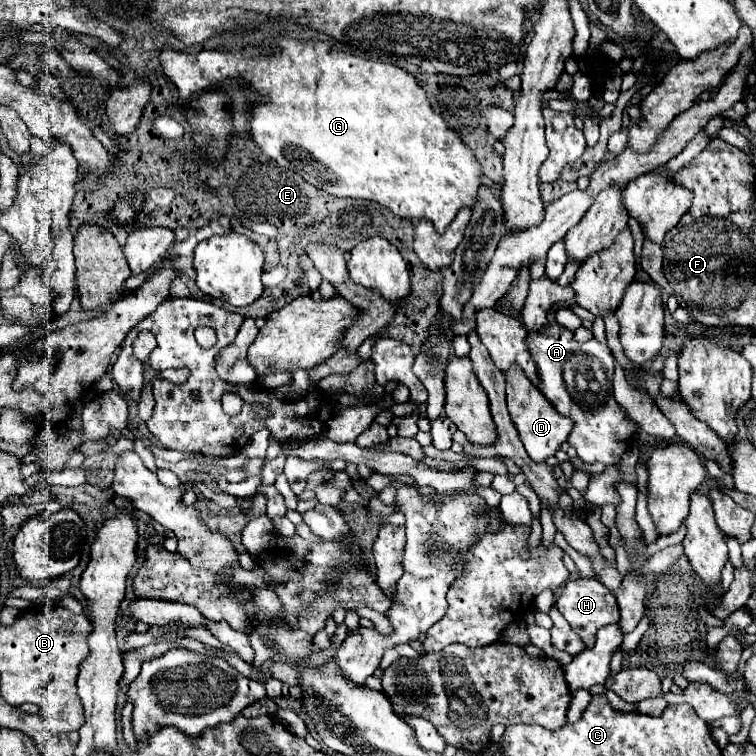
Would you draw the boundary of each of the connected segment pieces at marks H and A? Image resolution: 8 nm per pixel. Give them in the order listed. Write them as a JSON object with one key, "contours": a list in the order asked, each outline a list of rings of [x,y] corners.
{"contours":[[[[597,579],[569,581],[565,585],[565,589],[561,591],[561,595],[557,597],[555,605],[561,611],[561,615],[567,619],[567,623],[571,625],[571,629],[583,639],[583,643],[587,645],[587,649],[591,649],[595,645],[595,633],[597,633],[597,629],[601,629],[601,627],[605,627],[609,623],[619,623],[619,605],[617,605],[617,599]]],[[[549,309],[547,315],[553,315],[551,321],[547,321],[541,331],[529,331],[529,335],[525,339],[533,361],[537,363],[537,373],[539,373],[537,389],[555,405],[555,409],[559,409],[559,413],[563,413],[565,417],[569,417],[573,421],[569,445],[577,451],[577,455],[583,463],[615,465],[615,463],[619,463],[621,455],[629,447],[629,439],[635,431],[635,423],[625,419],[623,407],[613,397],[613,355],[611,355],[609,347],[601,345],[597,339],[591,339],[587,343],[577,343],[573,331],[559,325],[559,321],[555,319],[555,313],[557,313],[557,309]]]]}

